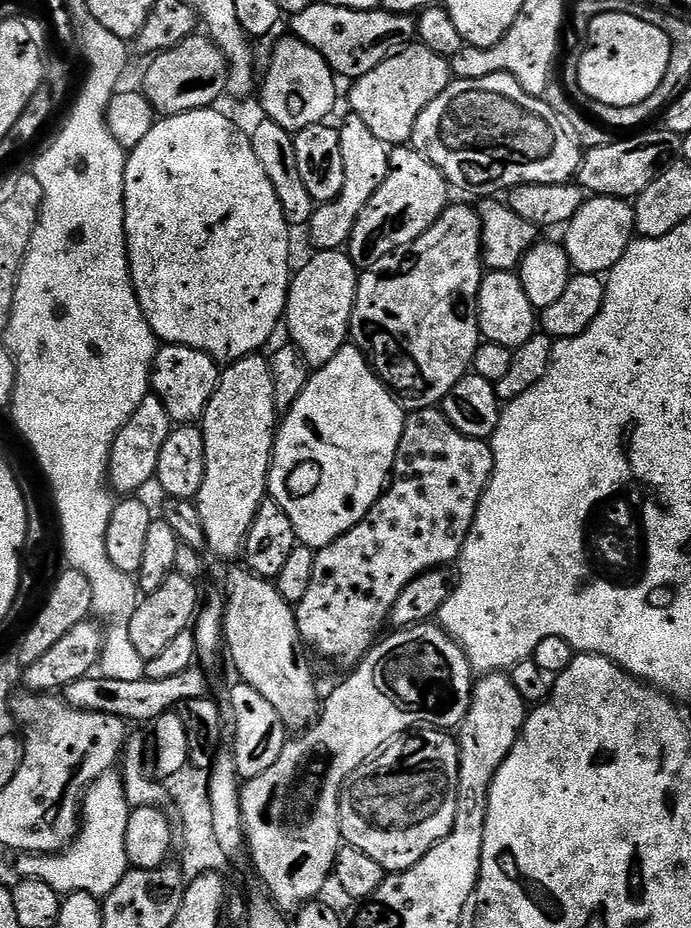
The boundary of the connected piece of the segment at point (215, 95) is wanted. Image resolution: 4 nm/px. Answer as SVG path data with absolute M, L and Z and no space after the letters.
M194 34L178 42L174 50L159 52L151 57L147 64L142 91L161 117L213 107L217 103L215 100L227 93L228 63L222 50L218 50L218 46L207 35Z

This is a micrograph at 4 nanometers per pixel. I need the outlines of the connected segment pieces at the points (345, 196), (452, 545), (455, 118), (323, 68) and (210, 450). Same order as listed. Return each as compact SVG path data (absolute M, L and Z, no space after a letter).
M351 114L345 116L345 120L339 121L338 124L340 141L342 142L342 162L346 162L346 182L342 182L342 194L338 194L338 198L334 198L330 202L319 205L313 211L312 220L306 225L306 233L308 232L309 238L312 239L313 249L322 252L335 252L347 245L350 234L354 230L354 222L358 218L358 214L362 214L366 202L370 202L370 198L374 194L378 194L378 186L382 186L382 182L386 182L388 177L389 145L383 144L366 126L366 122L362 122L362 118Z
M439 407L418 408L409 411L404 417L402 442L398 442L398 454L396 455L396 461L392 467L390 483L385 487L384 493L381 494L380 501L369 510L366 514L366 518L362 518L362 522L355 524L349 532L342 534L330 546L321 548L316 552L314 574L310 578L310 587L306 589L306 598L302 598L302 602L295 605L300 639L304 641L305 645L307 645L313 653L316 651L318 655L325 656L326 659L333 660L336 664L341 664L344 670L355 668L356 665L363 660L364 655L372 649L372 645L377 643L381 633L385 631L385 629L383 630L384 624L386 628L392 615L394 602L398 602L398 594L402 594L402 590L406 590L406 586L410 586L410 582L414 582L414 578L418 578L423 572L443 569L445 566L448 566L444 564L450 563L451 560L452 563L459 561L460 551L466 542L470 526L476 517L478 502L482 498L484 487L492 478L493 466L494 458L492 457L491 443L487 440L475 440L459 432L458 429L444 417L444 413Z
M505 72L490 74L486 78L478 78L477 80L453 79L448 88L442 90L442 94L438 94L438 98L434 98L434 102L430 102L430 106L426 106L426 110L422 110L422 114L418 114L418 122L414 126L414 134L410 144L416 151L422 153L431 164L438 166L440 173L447 178L449 185L455 191L457 188L460 192L473 192L476 198L488 198L493 194L500 194L496 192L502 191L501 193L503 193L505 190L514 189L519 184L569 183L575 177L576 171L580 169L582 159L582 149L577 144L575 136L556 119L554 110L550 110L548 103L541 97L531 96L514 77Z
M291 34L285 36L285 40L278 41L272 48L268 73L258 92L258 97L264 103L263 115L289 130L323 124L336 104L337 77L318 50L306 46L306 42L297 40Z
M260 354L233 360L221 371L214 394L204 411L202 431L206 442L206 474L202 490L196 495L196 509L202 518L207 551L220 560L232 560L244 551L244 539L268 496L268 467L272 464L272 446L276 442L278 413L274 402L274 378L268 360Z

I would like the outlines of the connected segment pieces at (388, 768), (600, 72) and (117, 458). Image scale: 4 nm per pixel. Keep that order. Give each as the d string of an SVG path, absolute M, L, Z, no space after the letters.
M421 728L397 736L344 783L340 792L343 843L374 858L388 874L414 866L454 826L459 769L460 745L451 731Z
M613 10L595 16L586 29L588 45L580 56L576 80L588 100L597 100L611 108L629 108L654 94L666 78L670 66L670 38L658 26L642 22L631 11Z
M149 394L114 438L114 446L108 459L108 483L113 493L136 494L143 484L153 483L158 466L158 454L162 454L162 442L166 442L173 427L166 406L162 406L156 395Z

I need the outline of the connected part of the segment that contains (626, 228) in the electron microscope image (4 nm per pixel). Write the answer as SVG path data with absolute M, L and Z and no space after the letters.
M592 196L585 199L584 204L574 214L572 221L566 225L568 232L562 237L564 251L568 254L568 262L573 269L580 274L607 274L612 271L612 267L620 261L622 254L631 246L636 231L636 210L629 201L610 198L609 196Z

